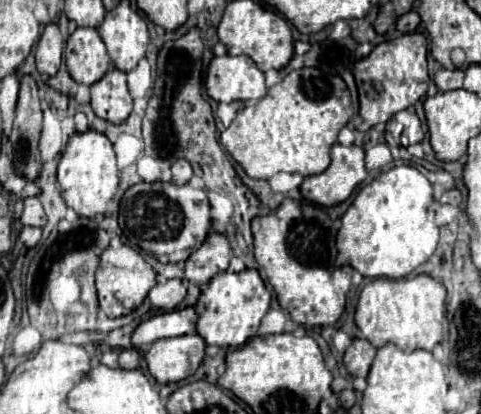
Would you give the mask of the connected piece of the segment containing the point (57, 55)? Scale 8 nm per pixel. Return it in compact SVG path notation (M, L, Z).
M47 22L37 46L35 46L35 60L37 60L37 70L47 76L55 76L61 64L63 56L63 46L65 40L59 32L59 26L55 22Z

